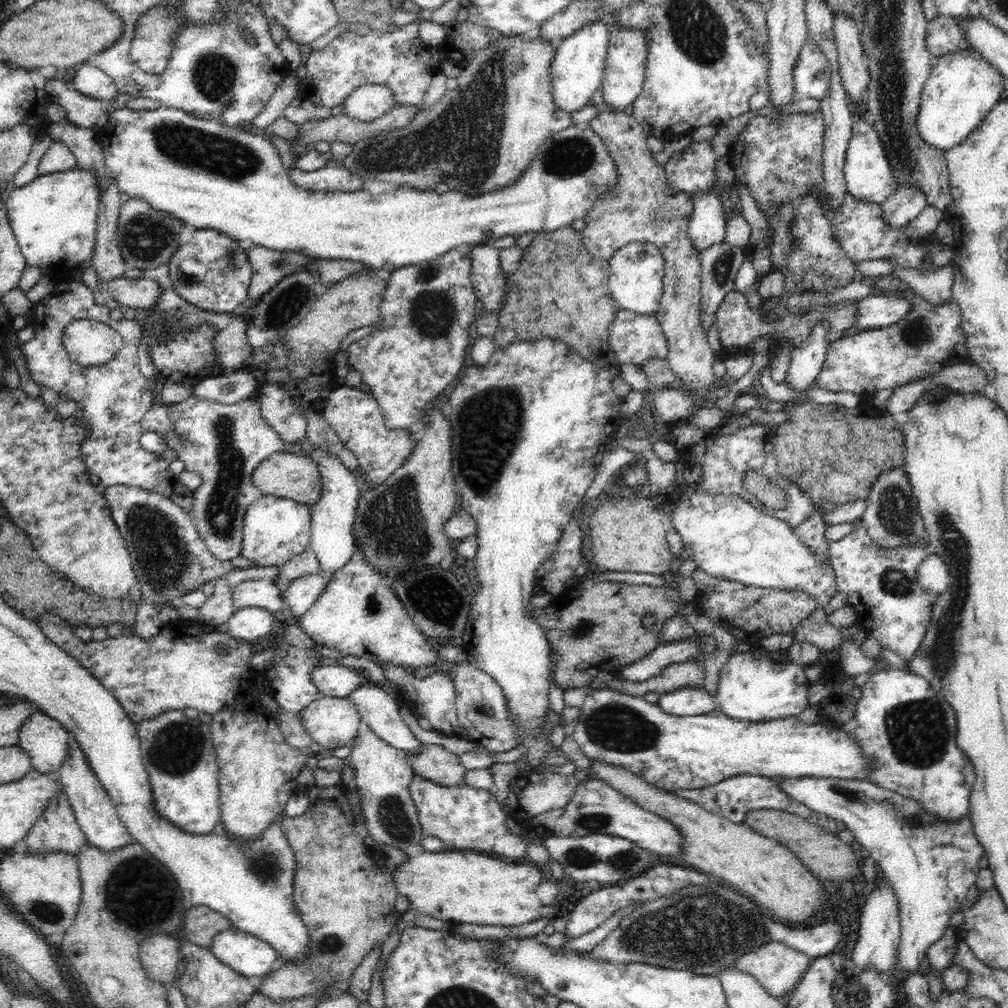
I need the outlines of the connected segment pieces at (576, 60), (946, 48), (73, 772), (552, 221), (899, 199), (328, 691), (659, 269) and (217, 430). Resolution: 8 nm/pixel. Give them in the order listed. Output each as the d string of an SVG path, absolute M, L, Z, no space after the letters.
M596 19L557 43L551 70L552 97L561 114L579 111L590 104L592 94L598 90L604 75L610 30L612 26Z
M940 14L927 22L925 45L929 54L935 57L949 56L972 49L966 41L964 25L958 21L958 17Z
M71 733L68 738L68 752L68 758L62 762L57 777L62 781L63 792L68 797L77 823L85 834L87 844L104 852L112 852L116 848L122 848L124 844L133 842L132 835L117 814L116 805L111 801L109 794L91 771L80 745Z
M128 107L123 109L115 109L109 115L106 125L97 129L98 139L101 142L105 165L108 172L113 176L117 188L122 192L124 197L141 198L147 202L154 210L162 211L166 215L172 215L183 222L186 226L194 226L194 228L210 228L217 230L234 240L241 242L244 240L252 240L256 246L263 246L270 250L279 250L284 252L302 252L306 256L312 258L330 258L330 260L354 260L361 262L367 267L376 270L393 271L401 266L421 264L432 261L432 259L440 258L441 254L446 254L449 250L464 249L474 245L482 245L490 243L493 239L497 239L506 235L521 236L526 232L552 232L564 226L570 226L576 218L584 218L590 210L592 210L596 199L609 193L613 190L613 186L617 181L616 163L610 158L608 149L605 147L604 141L589 127L568 127L560 132L556 132L554 136L546 138L544 144L540 144L536 156L532 158L528 170L510 186L500 188L500 190L492 190L492 192L484 192L484 194L466 194L465 192L458 192L457 190L449 190L445 193L439 194L434 190L427 193L426 191L404 191L403 189L392 190L385 193L373 195L368 190L356 190L356 192L328 192L328 191L307 191L299 189L292 183L290 173L282 165L282 158L276 146L270 141L265 140L263 134L254 135L243 127L232 127L222 124L220 121L204 118L196 118L190 113L178 110L177 108L160 107L154 110L132 110Z
M902 184L881 204L883 219L888 226L900 228L914 220L926 207L926 198L913 184Z
M326 664L312 669L312 683L322 696L347 697L356 688L370 683L359 669L339 664Z
M630 242L616 250L609 260L610 272L607 282L609 296L613 298L617 310L646 316L655 314L663 295L665 260L662 253L649 242Z
M192 394L175 406L162 404L150 408L142 418L141 426L145 431L160 434L168 445L167 448L176 451L177 459L184 463L185 468L189 472L200 474L202 484L189 493L192 496L192 522L195 522L200 538L214 558L220 561L234 560L241 554L244 542L245 511L261 495L252 482L254 470L264 463L270 454L284 452L285 443L261 416L261 401L258 396L242 399L240 404L236 405L219 405Z

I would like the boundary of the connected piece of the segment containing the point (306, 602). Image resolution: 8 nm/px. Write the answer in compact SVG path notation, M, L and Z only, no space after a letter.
M320 572L294 578L287 585L284 594L285 603L291 612L291 618L297 617L299 619L303 614L306 614L318 600L328 581L329 578Z

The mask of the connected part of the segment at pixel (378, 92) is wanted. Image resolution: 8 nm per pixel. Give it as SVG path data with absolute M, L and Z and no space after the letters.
M364 85L349 94L341 105L346 116L360 122L372 122L397 104L393 96L387 86Z

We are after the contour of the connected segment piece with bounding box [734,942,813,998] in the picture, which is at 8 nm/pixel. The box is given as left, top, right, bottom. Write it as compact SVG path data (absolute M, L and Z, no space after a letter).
M769 943L760 946L736 960L735 969L753 976L774 998L787 998L790 991L800 982L803 974L813 962L806 954L782 945L782 943Z

